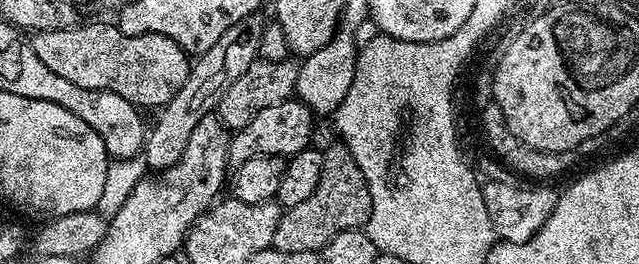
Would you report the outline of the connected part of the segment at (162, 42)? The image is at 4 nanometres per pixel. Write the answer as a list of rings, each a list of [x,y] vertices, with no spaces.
[[[80,23],[65,31],[32,33],[29,40],[37,59],[41,59],[49,71],[61,75],[61,79],[69,79],[69,83],[77,83],[77,87],[113,91],[136,107],[167,105],[181,90],[192,66],[188,53],[165,35],[146,33],[127,37],[115,23]]]

